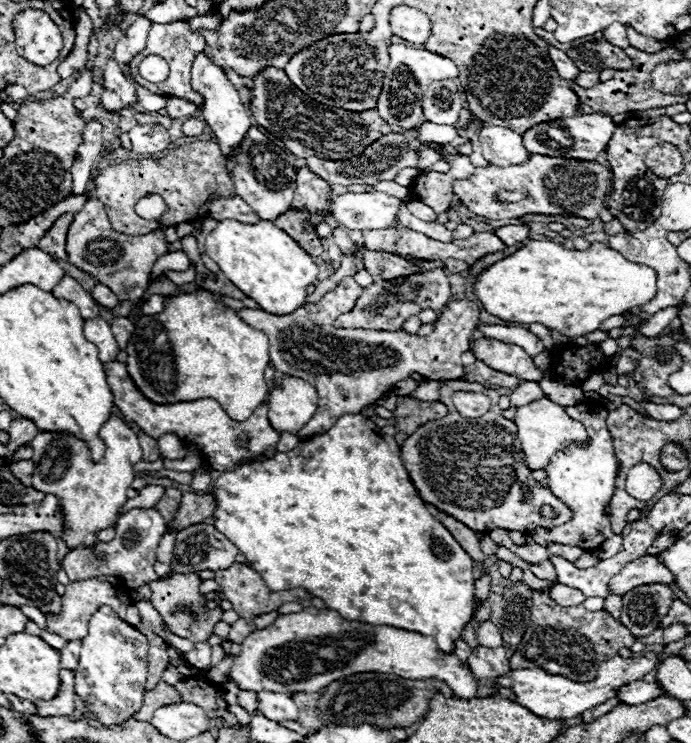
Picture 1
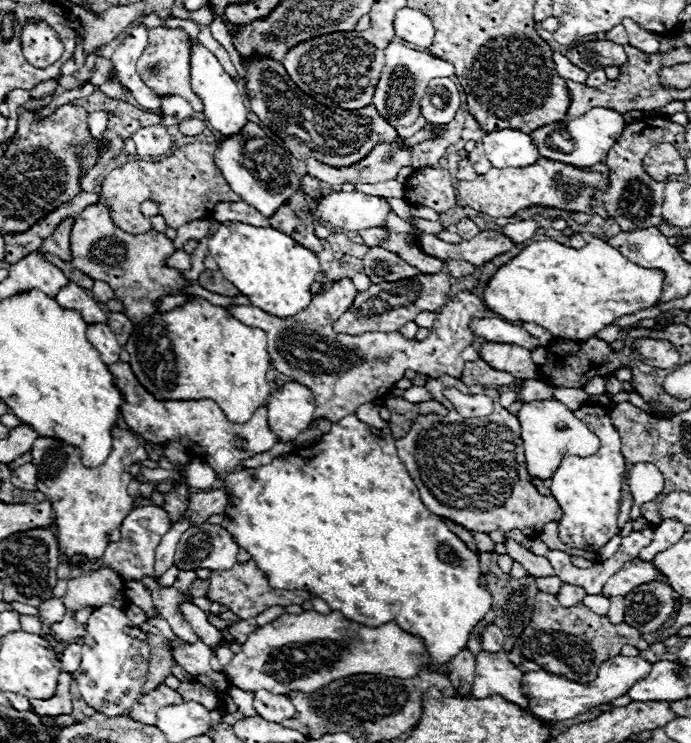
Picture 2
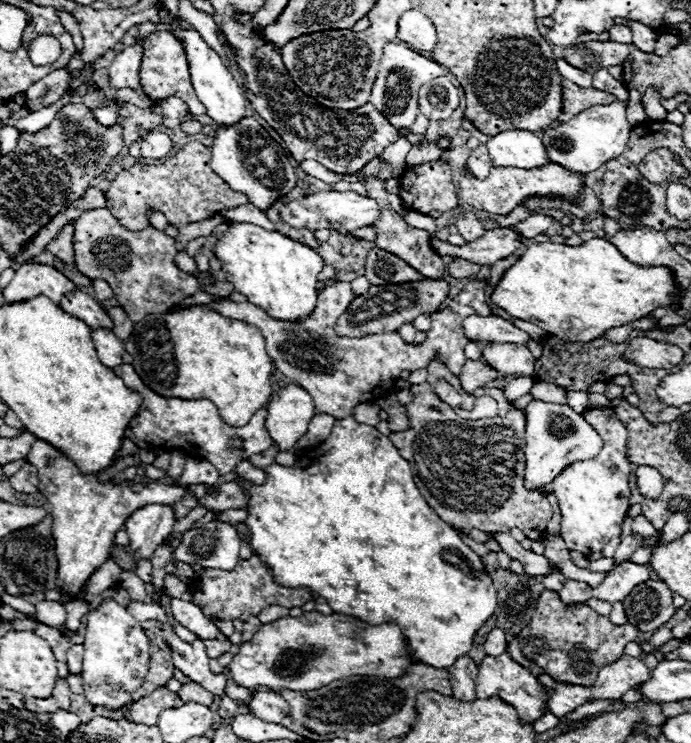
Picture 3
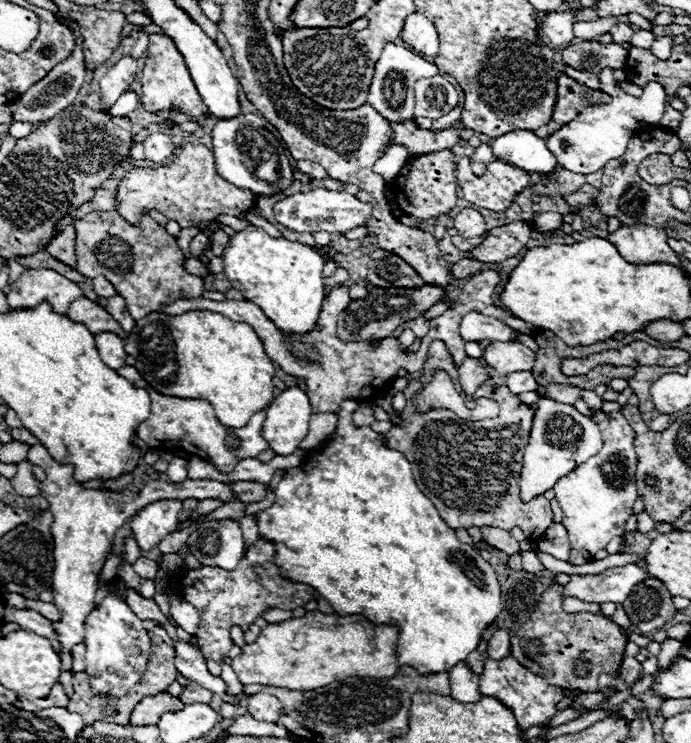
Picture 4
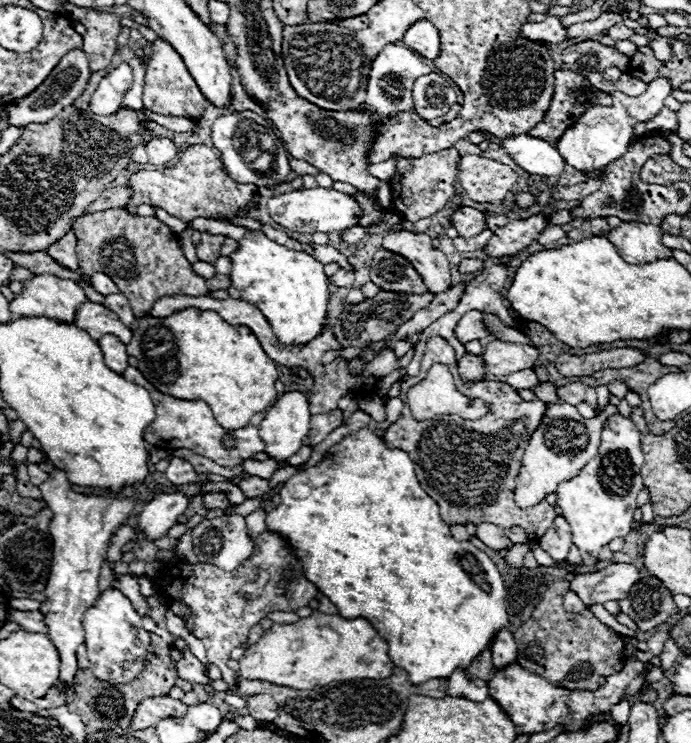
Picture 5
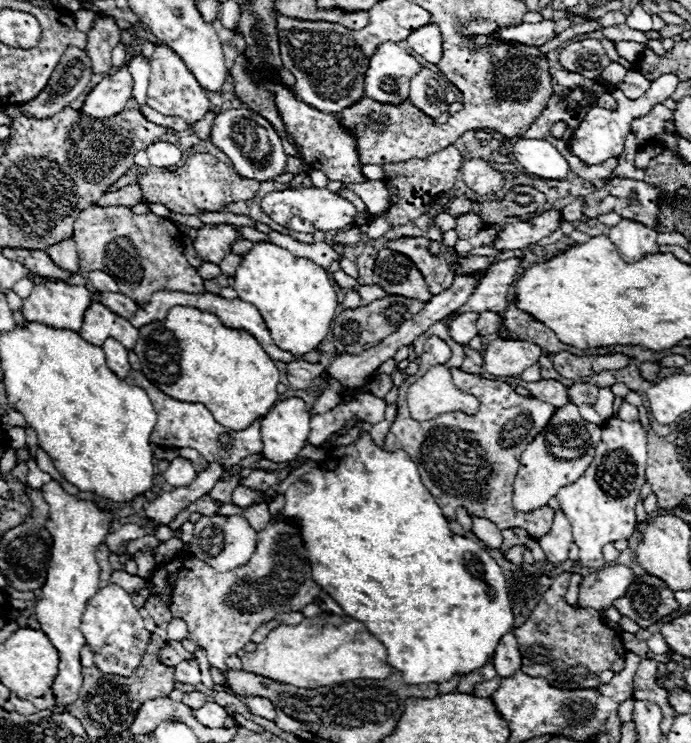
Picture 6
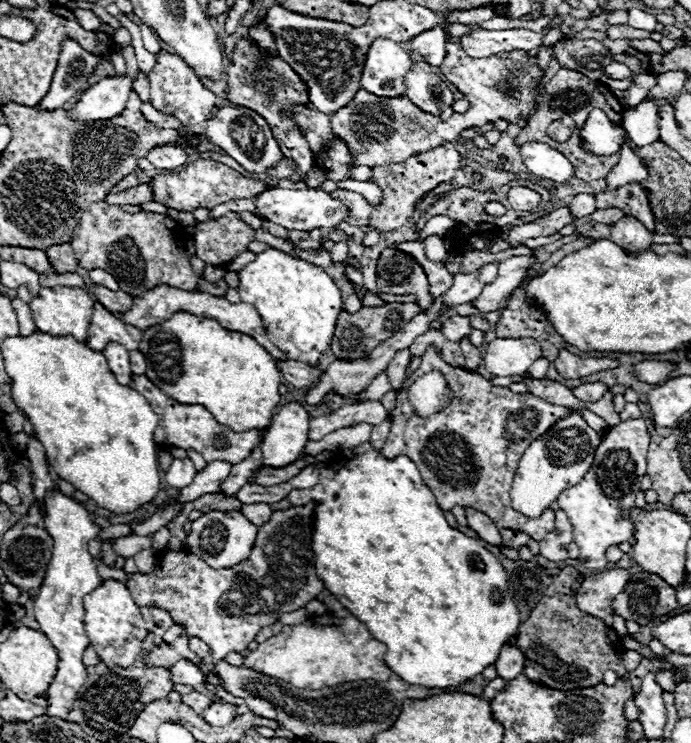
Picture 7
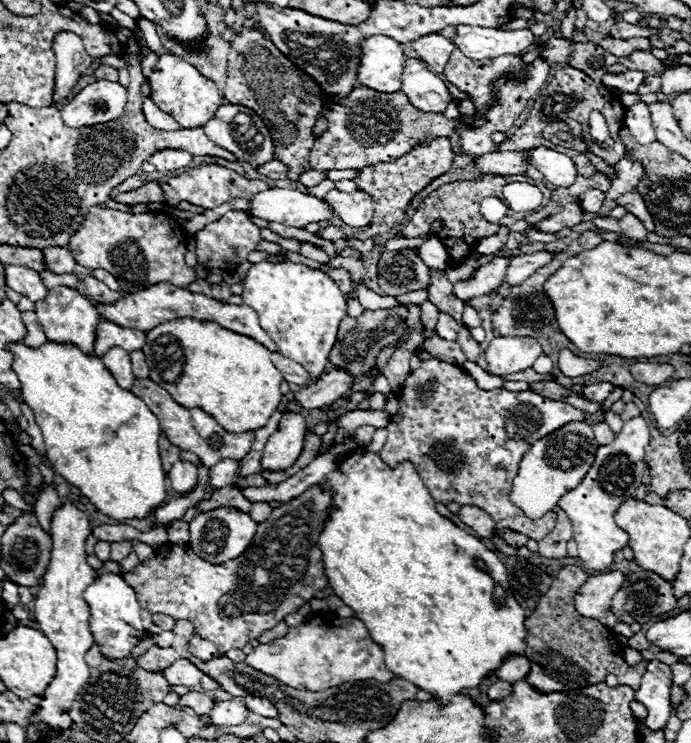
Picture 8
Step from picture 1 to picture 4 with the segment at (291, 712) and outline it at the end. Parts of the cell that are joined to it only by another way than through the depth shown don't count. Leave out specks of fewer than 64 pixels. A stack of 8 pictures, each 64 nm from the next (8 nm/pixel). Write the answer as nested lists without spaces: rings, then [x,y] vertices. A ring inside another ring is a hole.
[[[256,694],[248,696],[248,712],[256,720],[278,722],[278,718],[284,714],[284,706],[272,694]]]

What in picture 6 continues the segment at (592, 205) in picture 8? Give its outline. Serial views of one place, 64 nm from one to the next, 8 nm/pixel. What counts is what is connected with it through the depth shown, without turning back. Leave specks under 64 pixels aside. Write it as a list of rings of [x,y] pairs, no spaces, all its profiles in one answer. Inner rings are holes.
[[[578,198],[574,204],[568,204],[566,208],[562,208],[562,210],[560,210],[562,220],[564,220],[564,222],[580,220],[580,218],[582,218],[582,204],[584,204],[584,200],[582,200],[582,198]]]

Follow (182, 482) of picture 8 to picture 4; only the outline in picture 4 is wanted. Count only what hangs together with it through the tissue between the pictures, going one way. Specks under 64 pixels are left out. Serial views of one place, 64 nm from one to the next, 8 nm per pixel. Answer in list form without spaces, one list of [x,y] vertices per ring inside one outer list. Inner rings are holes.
[[[174,456],[168,464],[168,470],[166,470],[166,476],[172,480],[172,482],[184,482],[186,480],[186,468],[188,468],[188,460],[182,458],[182,456]]]

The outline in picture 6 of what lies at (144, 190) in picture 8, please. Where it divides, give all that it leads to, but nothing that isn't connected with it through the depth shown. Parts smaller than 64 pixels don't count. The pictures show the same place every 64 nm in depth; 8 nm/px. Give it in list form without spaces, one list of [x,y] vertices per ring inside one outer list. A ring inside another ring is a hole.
[[[132,184],[132,186],[120,188],[120,190],[114,190],[114,192],[106,192],[96,204],[98,206],[128,206],[128,208],[132,208],[138,202],[142,202],[140,186]]]

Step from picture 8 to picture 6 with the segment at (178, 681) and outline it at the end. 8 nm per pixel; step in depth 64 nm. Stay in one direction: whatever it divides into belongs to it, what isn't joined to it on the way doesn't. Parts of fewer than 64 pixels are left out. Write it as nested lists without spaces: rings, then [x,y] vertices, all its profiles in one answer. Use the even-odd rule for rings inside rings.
[[[184,660],[176,666],[176,680],[184,682],[184,684],[200,684],[200,668],[198,662],[192,660]]]

